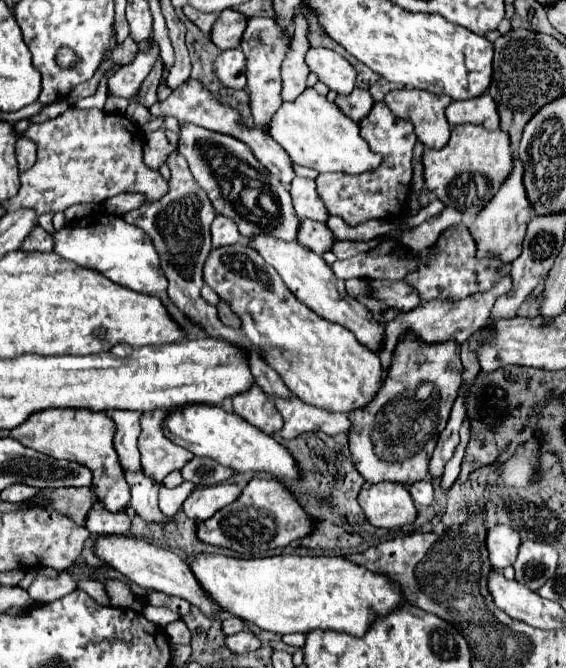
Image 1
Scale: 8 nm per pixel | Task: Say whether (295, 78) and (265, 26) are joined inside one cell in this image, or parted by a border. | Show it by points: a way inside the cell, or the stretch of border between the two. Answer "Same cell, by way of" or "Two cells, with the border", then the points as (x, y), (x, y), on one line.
Two cells, with the border (282, 102), (280, 96), (280, 92), (282, 91), (280, 68), (282, 67), (282, 62), (286, 59), (286, 54), (291, 44), (292, 29)

